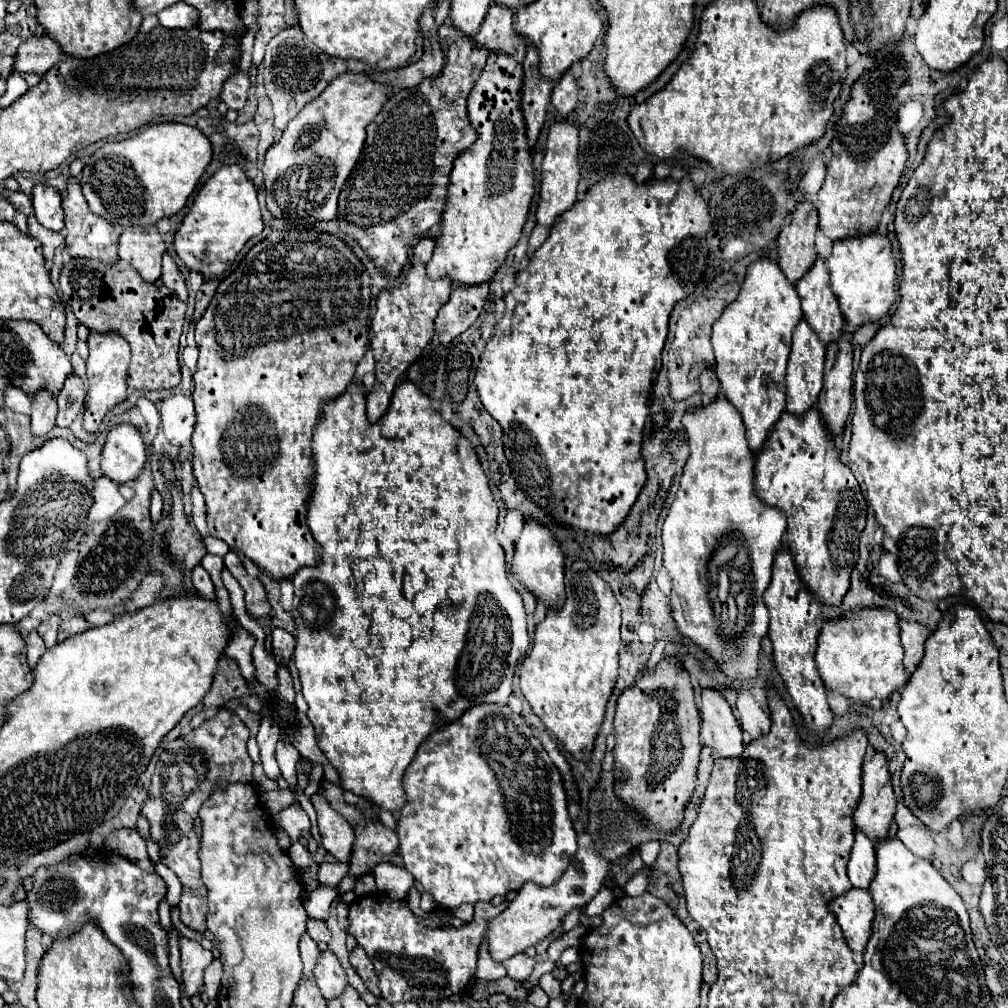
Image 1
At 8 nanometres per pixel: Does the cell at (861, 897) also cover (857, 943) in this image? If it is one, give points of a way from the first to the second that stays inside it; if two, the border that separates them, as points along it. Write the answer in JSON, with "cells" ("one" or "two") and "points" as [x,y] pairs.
{"cells":"one","points":[[863,918]]}

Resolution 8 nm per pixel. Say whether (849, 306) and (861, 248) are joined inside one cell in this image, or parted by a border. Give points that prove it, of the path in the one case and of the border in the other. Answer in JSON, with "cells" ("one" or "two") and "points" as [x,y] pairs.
{"cells":"one","points":[[866,277]]}

